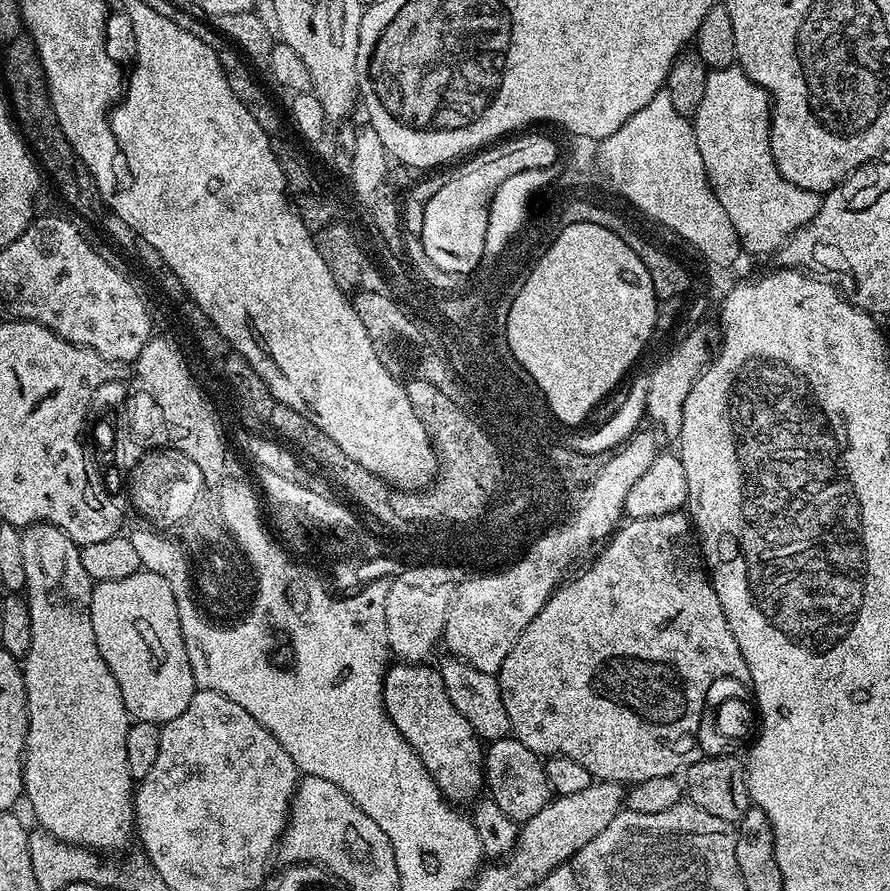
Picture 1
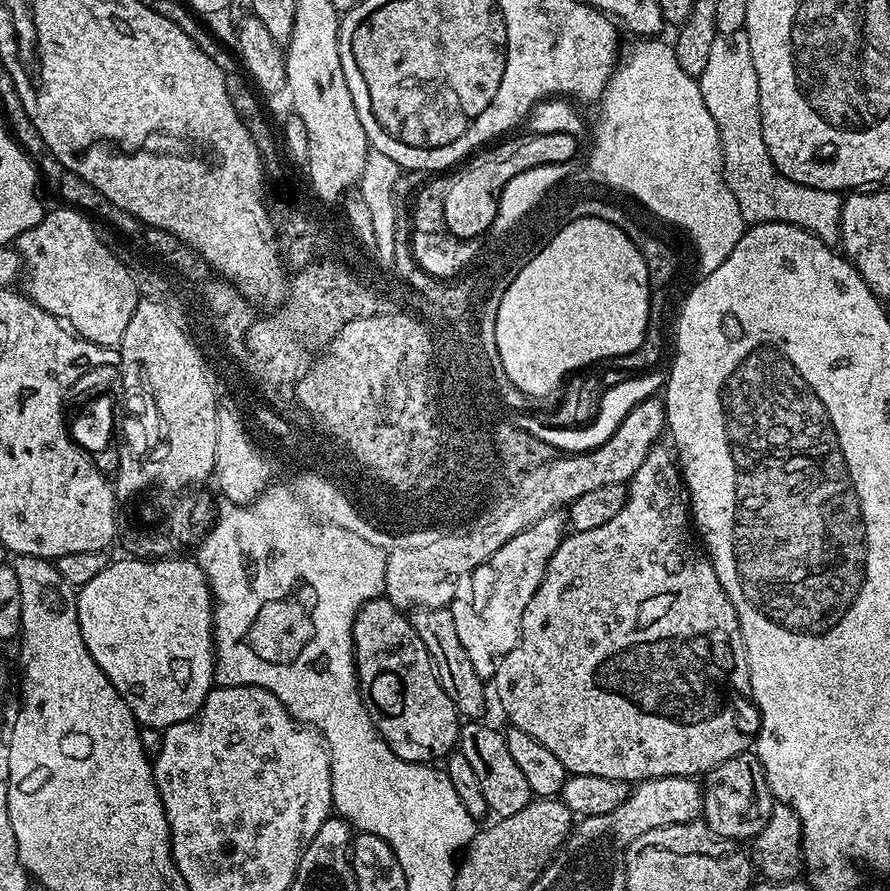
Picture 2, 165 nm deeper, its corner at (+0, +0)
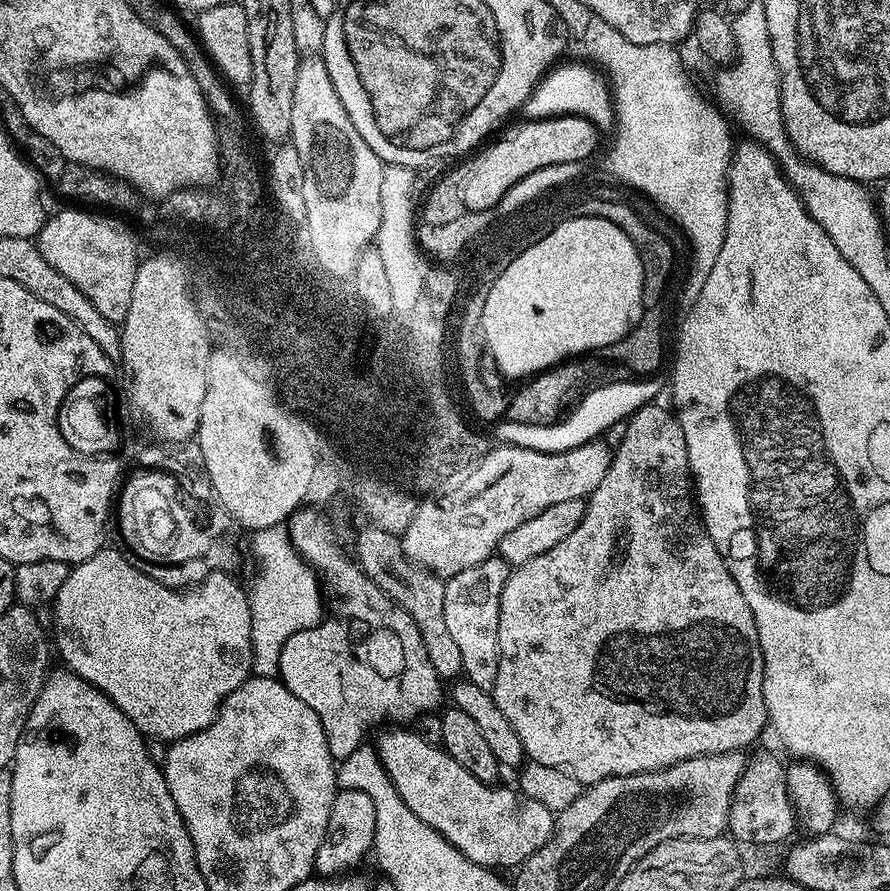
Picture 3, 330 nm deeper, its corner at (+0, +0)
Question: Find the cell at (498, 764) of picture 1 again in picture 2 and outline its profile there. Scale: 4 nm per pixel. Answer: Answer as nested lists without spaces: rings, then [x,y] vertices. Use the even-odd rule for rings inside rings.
[[[484,722],[461,723],[458,750],[469,760],[470,767],[478,777],[478,786],[482,786],[482,795],[486,797],[489,813],[497,817],[518,814],[518,810],[522,810],[522,806],[534,798],[530,785],[510,755],[510,746],[506,746],[504,732],[480,723]]]

